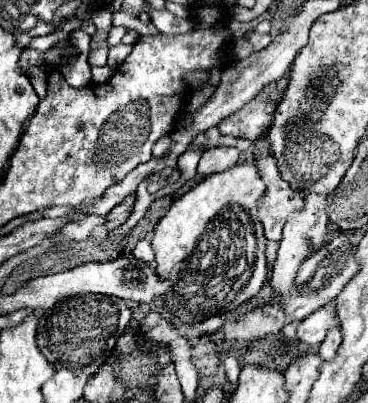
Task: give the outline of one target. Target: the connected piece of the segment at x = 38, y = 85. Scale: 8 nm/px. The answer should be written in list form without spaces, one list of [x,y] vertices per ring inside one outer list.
[[[27,66],[26,75],[30,79],[31,84],[38,97],[40,99],[43,99],[46,96],[47,92],[45,70],[37,66]]]

